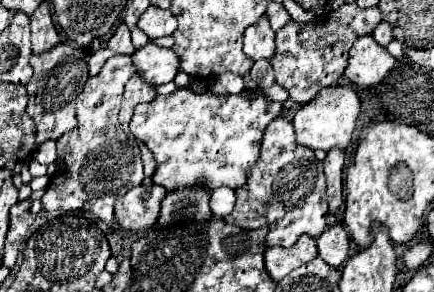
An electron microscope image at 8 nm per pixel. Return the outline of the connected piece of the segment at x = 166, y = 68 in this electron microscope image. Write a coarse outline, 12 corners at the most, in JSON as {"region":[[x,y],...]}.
{"region":[[147,43],[131,59],[139,77],[155,85],[179,71],[171,49]]}

